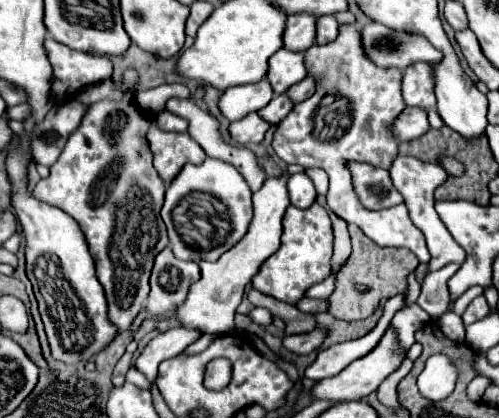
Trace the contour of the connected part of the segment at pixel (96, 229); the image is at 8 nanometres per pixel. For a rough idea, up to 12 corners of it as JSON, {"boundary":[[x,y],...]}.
{"boundary":[[135,100],[87,108],[35,198],[81,226],[119,334],[169,244]]}

